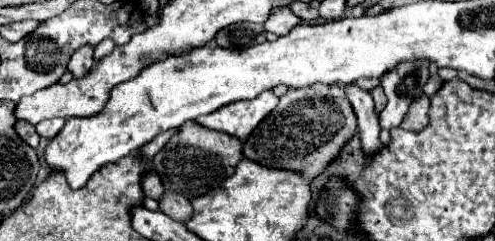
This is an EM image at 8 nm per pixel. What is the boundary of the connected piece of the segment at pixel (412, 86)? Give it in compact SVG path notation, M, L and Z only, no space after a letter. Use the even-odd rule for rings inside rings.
M401 63L401 67L383 75L381 85L387 95L387 107L379 113L379 125L383 129L401 125L409 105L421 97L427 79L429 63Z

